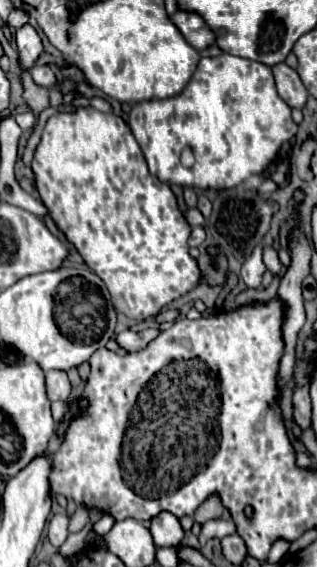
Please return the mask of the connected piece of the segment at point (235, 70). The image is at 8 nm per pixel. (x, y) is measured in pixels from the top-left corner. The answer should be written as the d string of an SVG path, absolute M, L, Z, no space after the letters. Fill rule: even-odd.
M222 53L218 57L204 57L198 63L196 73L188 85L170 99L152 99L136 103L128 115L130 129L142 147L150 173L168 185L186 185L200 189L230 189L250 175L262 173L276 157L280 145L296 135L296 123L292 121L290 107L276 93L274 77L268 65ZM190 147L194 153L194 165L188 169L180 163L182 151Z

